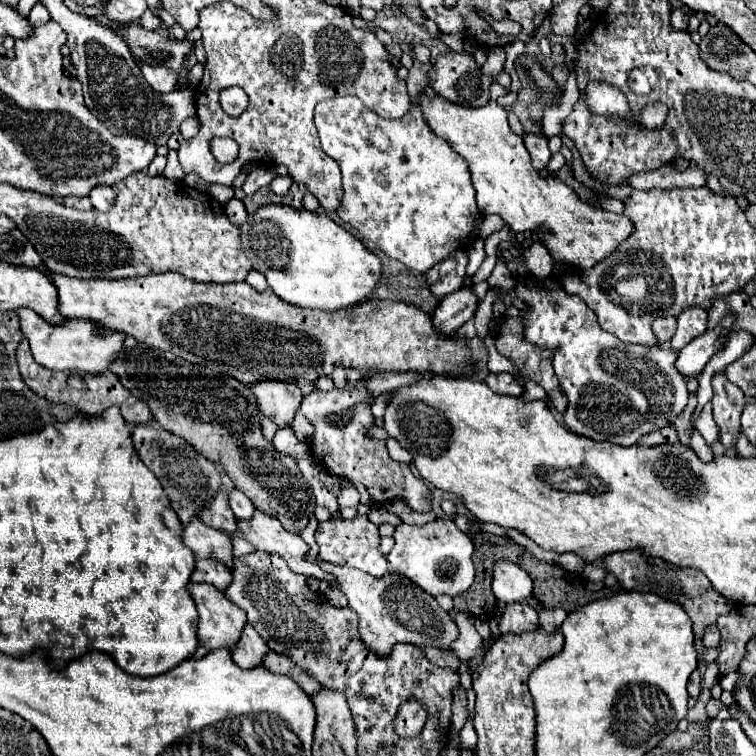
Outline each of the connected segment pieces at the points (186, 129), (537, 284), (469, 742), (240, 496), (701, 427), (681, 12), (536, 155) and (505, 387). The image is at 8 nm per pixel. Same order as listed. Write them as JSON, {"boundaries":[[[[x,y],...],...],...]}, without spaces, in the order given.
{"boundaries":[[[[188,117],[180,126],[180,132],[185,140],[188,140],[198,132],[199,121],[197,117]]],[[[525,275],[517,283],[515,295],[525,301],[525,309],[519,311],[519,317],[523,319],[525,341],[553,351],[553,369],[569,399],[569,407],[565,413],[565,425],[569,431],[593,441],[609,441],[627,447],[635,445],[641,435],[669,425],[683,411],[689,393],[685,387],[685,379],[675,369],[677,353],[673,349],[667,349],[663,345],[643,347],[621,343],[615,335],[601,329],[597,315],[587,309],[581,297],[567,293],[563,285],[551,277],[539,279],[533,275]]],[[[468,720],[465,723],[465,727],[461,729],[461,733],[459,733],[459,741],[461,741],[461,745],[467,749],[467,747],[475,747],[475,743],[477,743],[477,733],[474,729],[473,723],[471,720]]],[[[237,487],[229,489],[227,495],[229,495],[229,507],[231,507],[231,511],[235,513],[235,517],[237,517],[237,519],[249,519],[251,513],[255,511],[255,507],[253,507],[253,503],[247,499],[247,495],[245,495],[241,489],[237,489]]],[[[711,403],[703,405],[703,411],[699,415],[699,419],[695,421],[695,429],[705,437],[705,441],[711,445],[717,441],[717,425],[711,417]]],[[[687,7],[673,9],[671,11],[671,25],[673,25],[673,29],[685,31],[687,29],[687,23],[689,23],[689,9]]],[[[523,133],[523,141],[533,159],[533,167],[537,171],[543,171],[551,157],[551,151],[547,147],[547,137],[545,135],[541,137],[541,133]]],[[[489,373],[487,377],[485,377],[485,383],[495,391],[495,393],[499,393],[499,395],[521,395],[523,393],[523,387],[513,379],[513,375],[509,375],[509,373],[499,373],[499,375],[495,375],[495,373]]]]}

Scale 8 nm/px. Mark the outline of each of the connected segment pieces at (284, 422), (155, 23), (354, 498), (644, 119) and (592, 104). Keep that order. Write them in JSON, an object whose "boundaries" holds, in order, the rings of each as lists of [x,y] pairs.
{"boundaries":[[[[257,381],[251,385],[259,411],[279,427],[291,427],[295,411],[303,399],[295,381]]],[[[147,9],[147,11],[141,15],[139,23],[141,23],[145,29],[149,29],[149,31],[161,31],[161,19],[159,19],[157,15],[153,15],[151,9]]],[[[343,485],[341,493],[337,497],[339,507],[359,507],[359,491],[353,485]]],[[[657,103],[657,105],[651,105],[651,107],[643,109],[643,113],[641,113],[641,123],[643,123],[647,129],[659,129],[659,127],[663,125],[665,117],[667,117],[665,105]]],[[[595,83],[587,87],[587,105],[589,109],[593,109],[599,115],[627,115],[629,105],[627,99],[621,91],[617,91],[617,87],[605,85],[605,83]]]]}

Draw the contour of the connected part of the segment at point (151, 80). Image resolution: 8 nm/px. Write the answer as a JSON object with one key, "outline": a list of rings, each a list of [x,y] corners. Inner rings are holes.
{"outline":[[[141,65],[141,71],[147,79],[147,83],[159,91],[159,93],[169,93],[177,89],[177,73],[173,73],[171,69],[165,69],[163,65],[151,67],[151,65]]]}

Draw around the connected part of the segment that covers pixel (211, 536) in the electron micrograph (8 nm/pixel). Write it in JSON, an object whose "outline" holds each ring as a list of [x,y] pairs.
{"outline":[[[191,517],[191,521],[183,525],[181,539],[197,557],[213,555],[219,561],[223,561],[229,569],[233,567],[231,539],[223,531],[203,523],[199,517]]]}

